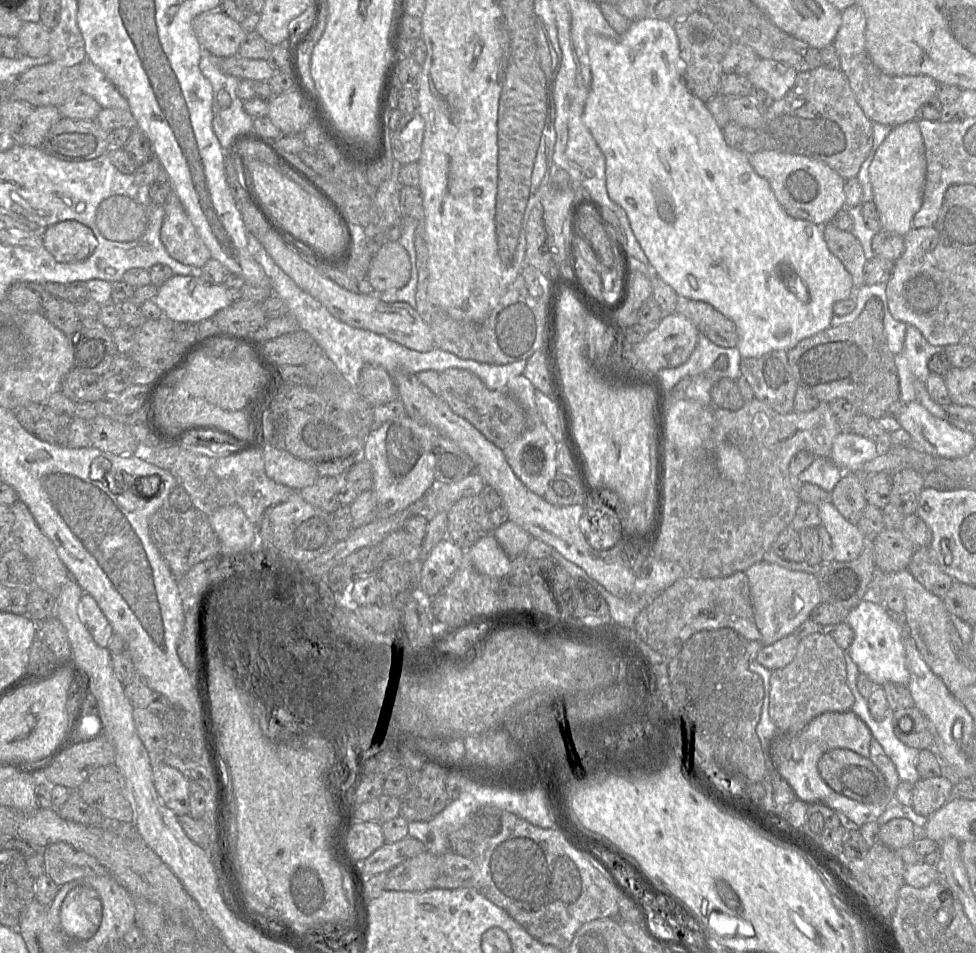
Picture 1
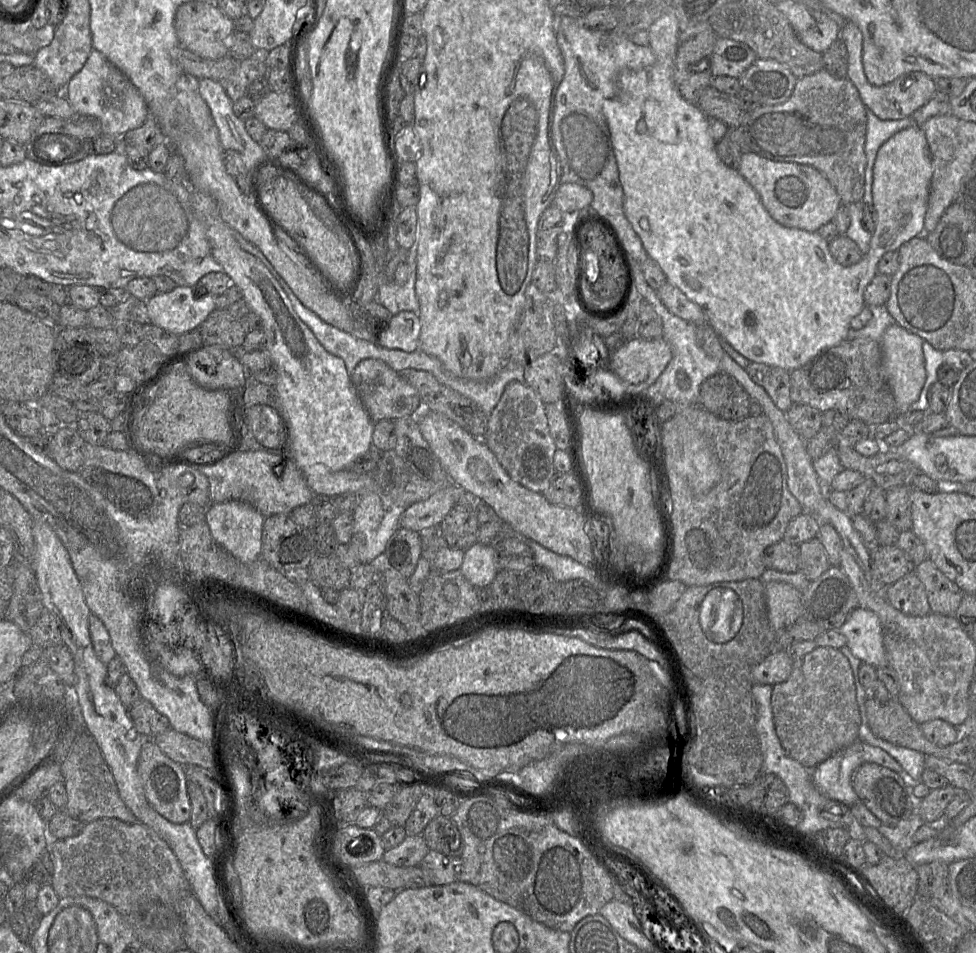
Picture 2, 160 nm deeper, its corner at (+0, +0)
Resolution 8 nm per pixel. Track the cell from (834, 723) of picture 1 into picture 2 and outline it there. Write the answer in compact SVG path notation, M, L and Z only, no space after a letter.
M856 740L813 768L811 770L812 783L825 797L852 807L860 802L852 786L853 774L864 763L878 764L899 774L903 779L908 779L908 775L893 757L878 747Z

